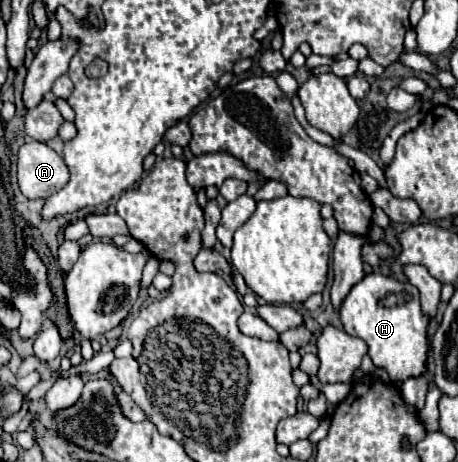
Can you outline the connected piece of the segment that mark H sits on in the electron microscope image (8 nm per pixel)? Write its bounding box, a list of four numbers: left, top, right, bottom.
[339,274,431,382]

